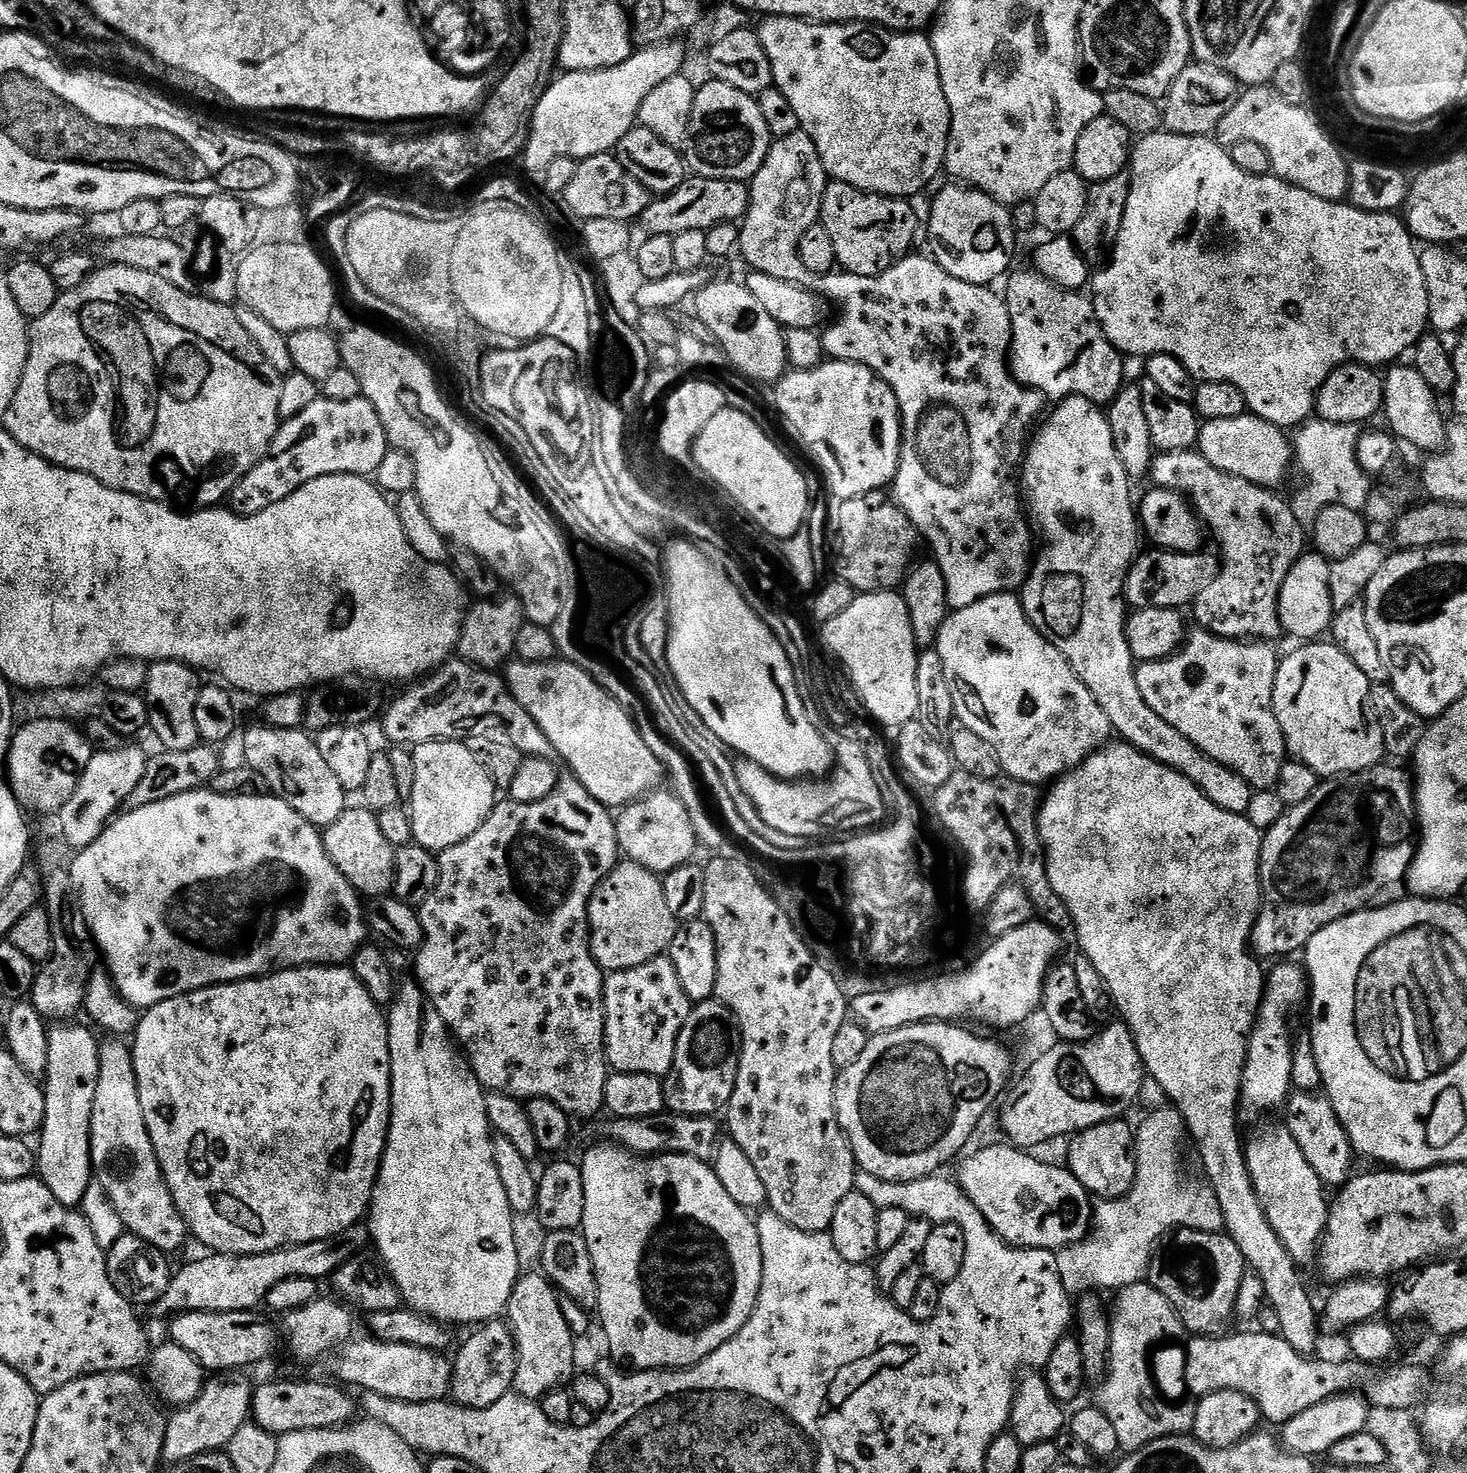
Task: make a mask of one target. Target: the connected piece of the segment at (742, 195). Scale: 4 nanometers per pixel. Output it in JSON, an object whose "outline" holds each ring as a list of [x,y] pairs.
{"outline":[[[689,175],[678,190],[650,201],[638,224],[645,228],[648,236],[670,237],[686,234],[686,230],[708,232],[719,224],[735,224],[743,221],[748,212],[748,190],[749,185],[738,180]]]}

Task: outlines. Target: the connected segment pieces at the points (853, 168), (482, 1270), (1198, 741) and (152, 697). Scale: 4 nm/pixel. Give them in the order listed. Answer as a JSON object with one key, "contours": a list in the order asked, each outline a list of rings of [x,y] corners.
{"contours":[[[[764,16],[761,19],[758,35],[772,67],[772,83],[794,106],[794,114],[798,114],[801,129],[816,144],[818,154],[833,181],[849,184],[863,192],[873,192],[879,196],[897,198],[913,198],[945,167],[948,159],[948,139],[952,129],[952,111],[946,102],[946,94],[940,77],[938,58],[934,54],[931,39],[923,31],[893,32],[890,28],[882,28],[874,24],[859,22],[813,22],[798,16]]],[[[401,983],[394,1003],[387,1013],[388,1045],[392,1059],[392,1117],[388,1123],[388,1141],[384,1147],[384,1157],[380,1163],[380,1172],[376,1176],[376,1188],[372,1191],[370,1211],[366,1223],[371,1243],[376,1244],[375,1255],[388,1276],[396,1283],[400,1299],[411,1311],[427,1316],[430,1320],[438,1320],[445,1326],[452,1324],[472,1324],[479,1326],[505,1315],[510,1294],[517,1280],[522,1275],[520,1269],[520,1252],[516,1249],[516,1228],[512,1225],[514,1213],[510,1202],[506,1202],[506,1190],[502,1187],[502,1178],[498,1178],[498,1166],[494,1166],[494,1133],[488,1127],[486,1118],[485,1088],[479,1078],[472,1073],[472,1065],[462,1055],[461,1049],[450,1039],[448,1027],[442,1022],[438,1010],[424,995],[419,983]]],[[[1203,630],[1195,631],[1187,633],[1182,646],[1177,648],[1171,656],[1168,656],[1164,660],[1146,660],[1137,667],[1136,685],[1146,702],[1146,706],[1150,706],[1150,710],[1154,710],[1154,714],[1158,714],[1158,718],[1162,718],[1162,722],[1169,724],[1182,739],[1189,740],[1194,747],[1202,750],[1202,754],[1206,754],[1210,758],[1214,758],[1214,762],[1222,762],[1222,766],[1234,770],[1234,774],[1241,776],[1252,789],[1275,789],[1278,782],[1278,774],[1282,770],[1286,757],[1289,755],[1288,746],[1284,742],[1284,735],[1278,726],[1278,718],[1274,714],[1274,682],[1276,681],[1276,670],[1278,667],[1278,655],[1276,656],[1275,650],[1272,649],[1275,647],[1269,646],[1264,642],[1227,640],[1226,638],[1218,638],[1214,634]]],[[[157,660],[148,664],[146,699],[148,702],[148,728],[156,735],[159,747],[166,752],[181,752],[201,747],[198,721],[194,709],[202,687],[201,673],[189,664],[173,660]]]]}

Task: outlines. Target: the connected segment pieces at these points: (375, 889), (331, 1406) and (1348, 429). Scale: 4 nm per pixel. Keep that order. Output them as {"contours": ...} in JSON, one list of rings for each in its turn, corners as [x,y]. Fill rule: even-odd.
{"contours":[[[[349,807],[328,828],[323,829],[326,854],[334,862],[334,866],[350,882],[364,898],[379,898],[392,892],[392,884],[396,881],[396,853],[397,849],[386,842],[382,830],[376,821],[377,813],[367,807]]],[[[280,1380],[277,1384],[264,1384],[252,1393],[251,1419],[277,1438],[289,1436],[291,1432],[343,1428],[353,1423],[355,1416],[352,1415],[358,1412],[358,1404],[340,1388],[319,1384],[316,1380]]],[[[1316,418],[1305,423],[1296,434],[1294,468],[1304,479],[1296,492],[1297,506],[1309,514],[1330,506],[1345,508],[1347,512],[1363,510],[1368,496],[1374,491],[1374,480],[1364,472],[1356,457],[1356,443],[1362,435],[1361,429],[1355,424],[1331,424]]]]}

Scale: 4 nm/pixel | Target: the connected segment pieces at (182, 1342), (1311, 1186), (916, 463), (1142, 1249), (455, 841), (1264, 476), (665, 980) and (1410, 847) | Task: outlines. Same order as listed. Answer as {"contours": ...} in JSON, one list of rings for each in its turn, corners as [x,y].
{"contours":[[[[181,1312],[171,1317],[171,1343],[182,1346],[212,1374],[232,1374],[235,1368],[260,1364],[276,1348],[276,1332],[264,1320],[250,1312]]],[[[1268,1124],[1258,1129],[1252,1137],[1247,1137],[1244,1153],[1258,1202],[1262,1202],[1274,1234],[1282,1238],[1286,1250],[1297,1262],[1305,1262],[1311,1256],[1313,1259],[1328,1225],[1330,1200],[1324,1197],[1326,1185],[1307,1162],[1288,1127]]],[[[909,254],[903,260],[887,268],[881,276],[855,276],[852,272],[841,271],[840,276],[829,274],[815,277],[810,284],[811,291],[819,294],[825,301],[833,300],[840,307],[840,313],[836,321],[825,327],[822,332],[822,345],[825,357],[834,360],[849,360],[855,364],[866,366],[880,379],[888,383],[888,389],[895,396],[900,407],[900,422],[902,425],[902,439],[900,441],[900,465],[896,476],[890,485],[891,499],[897,508],[903,512],[912,525],[915,535],[920,536],[928,543],[936,564],[940,567],[939,579],[944,585],[946,599],[949,609],[965,608],[974,606],[987,596],[993,596],[999,592],[1016,590],[1021,587],[1026,573],[1030,568],[1030,552],[1028,556],[1028,528],[1027,523],[1020,524],[1020,512],[1022,516],[1022,502],[1020,499],[1020,488],[1018,485],[1018,473],[1021,471],[1026,449],[1030,443],[1032,423],[1040,416],[1040,411],[1046,403],[1041,393],[1025,388],[1024,385],[1013,378],[1010,371],[1010,329],[1008,326],[1008,305],[1004,303],[1003,295],[992,293],[993,289],[988,286],[962,282],[954,278],[935,259],[927,255],[916,256]]],[[[1171,1106],[1155,1109],[1141,1122],[1140,1128],[1138,1124],[1134,1135],[1136,1137],[1136,1177],[1130,1194],[1126,1194],[1121,1200],[1100,1200],[1094,1208],[1094,1227],[1090,1235],[1080,1243],[1071,1244],[1069,1248],[1062,1248],[1055,1253],[1062,1286],[1066,1286],[1068,1295],[1073,1298],[1079,1297],[1085,1289],[1119,1290],[1141,1283],[1146,1276],[1146,1261],[1154,1252],[1152,1243],[1160,1239],[1163,1241],[1173,1230],[1193,1228],[1203,1232],[1224,1232],[1222,1210],[1218,1206],[1218,1198],[1213,1194],[1212,1189],[1201,1183],[1199,1179],[1198,1181],[1191,1180],[1180,1169],[1180,1147],[1183,1146],[1184,1140],[1186,1144],[1186,1129],[1180,1111]]],[[[435,740],[425,744],[417,744],[411,749],[414,762],[414,790],[410,803],[412,817],[412,839],[427,852],[441,853],[450,850],[450,846],[458,846],[474,834],[490,818],[492,811],[498,807],[498,790],[494,782],[490,782],[490,774],[482,770],[482,766],[470,754],[467,743],[458,740]]],[[[1245,414],[1238,418],[1226,418],[1225,420],[1210,420],[1201,427],[1198,437],[1198,451],[1201,456],[1210,462],[1218,470],[1222,470],[1231,476],[1246,478],[1246,482],[1260,484],[1269,490],[1275,489],[1275,484],[1284,480],[1284,471],[1290,468],[1290,444],[1284,441],[1285,433],[1275,428],[1265,420],[1259,420],[1257,416]]],[[[667,955],[655,956],[650,962],[630,970],[607,973],[604,982],[604,1046],[609,1065],[617,1072],[667,1076],[674,1062],[678,1034],[693,1007],[686,990],[682,990],[682,982],[678,982],[678,970],[674,970],[674,962]]],[[[1381,762],[1375,768],[1353,772],[1350,776],[1325,779],[1318,786],[1318,790],[1314,790],[1314,794],[1310,794],[1310,798],[1306,798],[1306,802],[1285,810],[1282,818],[1278,818],[1278,822],[1274,822],[1274,826],[1270,826],[1270,830],[1263,833],[1260,842],[1260,898],[1264,902],[1272,900],[1272,904],[1265,903],[1261,907],[1259,914],[1256,915],[1256,925],[1252,928],[1250,948],[1257,957],[1280,956],[1276,958],[1292,958],[1295,957],[1292,956],[1295,952],[1296,955],[1303,953],[1310,942],[1310,938],[1314,938],[1314,934],[1318,934],[1318,930],[1330,926],[1330,922],[1338,922],[1350,914],[1367,909],[1373,903],[1371,900],[1375,896],[1382,895],[1387,888],[1394,887],[1399,880],[1401,883],[1407,877],[1408,872],[1413,868],[1414,861],[1417,859],[1418,851],[1418,844],[1414,839],[1416,793],[1414,791],[1413,777],[1409,773],[1407,776],[1400,768],[1403,767]]]]}

